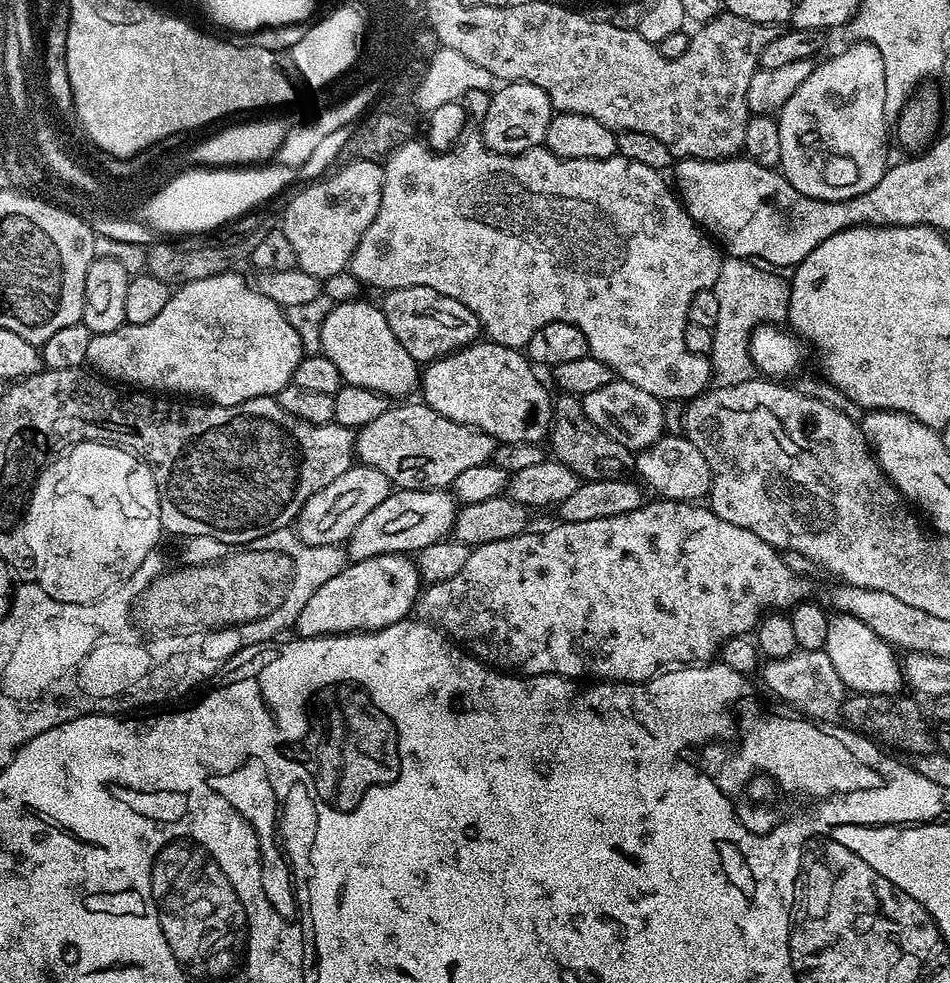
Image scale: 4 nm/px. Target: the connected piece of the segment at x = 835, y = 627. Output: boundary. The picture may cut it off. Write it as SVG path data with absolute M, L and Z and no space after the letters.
M833 615L828 622L823 651L827 652L834 670L838 670L838 678L842 678L849 693L892 698L900 687L905 687L904 674L892 645L878 638L878 634L874 634L874 630L870 630L870 626L866 626L858 618Z

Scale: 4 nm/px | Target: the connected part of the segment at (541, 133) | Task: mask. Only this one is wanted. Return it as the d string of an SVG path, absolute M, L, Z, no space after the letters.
M508 82L497 87L490 99L479 132L487 148L503 156L517 156L531 148L541 147L546 138L546 126L550 126L554 115L550 98L542 86Z

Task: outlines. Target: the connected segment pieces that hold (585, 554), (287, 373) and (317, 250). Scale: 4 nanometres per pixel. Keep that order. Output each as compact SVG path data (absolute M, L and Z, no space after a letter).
M663 498L653 501L653 504L652 501L644 503L638 510L630 510L630 514L614 514L614 518L594 518L591 522L556 522L553 528L548 528L545 532L529 530L514 538L475 545L470 558L466 558L466 566L462 566L462 570L458 570L454 578L429 584L421 591L416 601L415 615L431 624L433 628L439 628L445 637L463 646L483 664L508 674L558 675L569 678L592 676L588 678L596 682L642 684L653 680L665 670L711 661L715 657L712 655L715 652L717 655L728 641L736 636L751 633L769 609L791 610L809 599L809 581L790 570L781 553L770 547L762 538L758 538L758 534L742 530L742 526L734 526L734 522L718 518L718 514L714 514L711 507L701 506L696 502Z
M233 270L218 274L214 278L202 278L198 282L181 284L173 291L170 302L166 302L166 306L158 314L158 318L154 318L150 322L142 322L141 324L129 324L125 322L121 328L114 330L110 334L93 336L90 347L86 349L87 367L93 373L99 374L103 379L109 382L115 382L120 386L131 386L136 390L147 390L152 394L180 394L176 392L185 392L188 395L185 397L203 398L205 401L221 404L222 406L234 406L235 404L241 404L259 396L275 397L276 393L284 389L287 384L292 383L294 370L298 366L298 362L305 357L303 344L300 341L298 332L287 321L285 309L281 308L278 302L266 298L266 294L258 291L249 281L247 284L238 273L239 271Z
M348 160L345 165L345 168L338 169L333 176L328 176L317 184L306 185L284 208L282 229L297 258L296 267L311 276L327 278L338 275L343 268L345 271L352 263L352 255L358 242L362 242L362 234L366 234L370 222L374 222L380 209L383 167L375 160Z

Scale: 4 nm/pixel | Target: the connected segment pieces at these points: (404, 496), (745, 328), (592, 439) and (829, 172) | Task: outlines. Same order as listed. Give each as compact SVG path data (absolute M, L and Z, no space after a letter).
M392 490L385 500L378 502L358 526L354 526L352 535L346 541L346 556L355 562L375 556L395 556L397 554L415 554L434 542L445 539L451 533L452 523L456 520L457 501L451 491L437 490Z
M724 258L720 261L718 278L714 285L714 291L718 298L718 322L716 327L712 329L712 355L710 359L715 383L721 388L753 379L754 369L750 354L750 338L753 330L762 324L776 324L780 320L783 321L788 315L790 284L785 277L783 280L782 277L775 276L775 274L780 275L748 258Z
M557 395L552 401L552 427L550 429L550 441L552 440L551 455L555 459L560 460L566 466L570 466L570 470L574 470L574 474L578 474L581 481L586 480L619 480L627 477L634 468L634 452L622 446L621 443L614 441L608 437L606 433L600 432L598 426L594 424L586 416L581 408L581 397Z
M867 42L849 45L845 52L813 67L806 82L802 82L802 86L798 86L798 90L794 90L794 94L780 107L776 122L778 146L782 146L779 171L794 190L815 200L849 200L858 194L866 194L866 190L878 186L882 174L890 167L890 124L884 111L886 70L882 66L882 54Z

